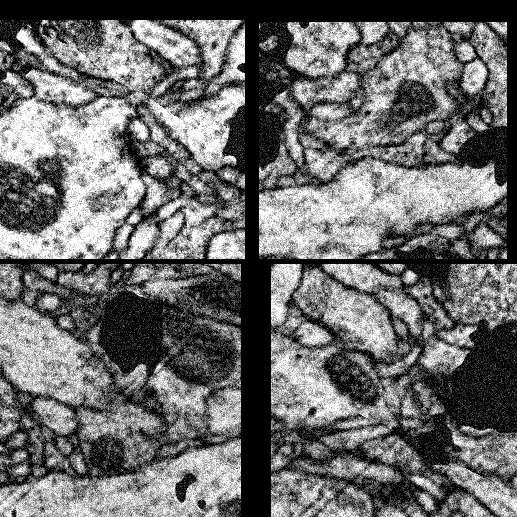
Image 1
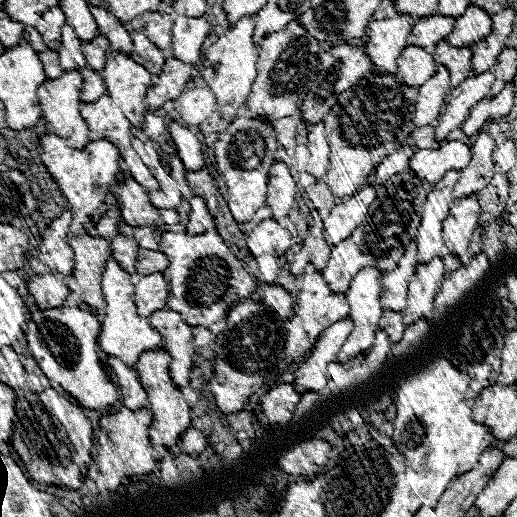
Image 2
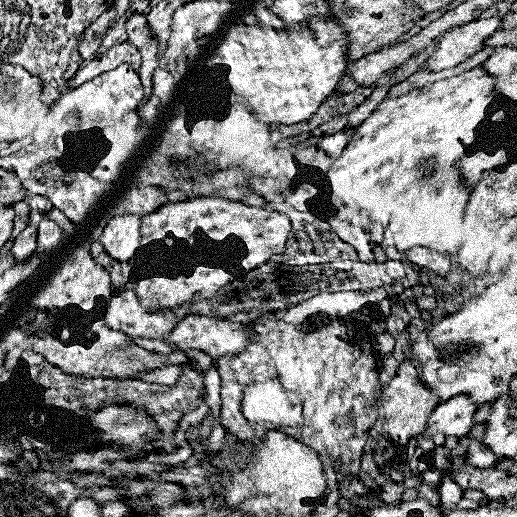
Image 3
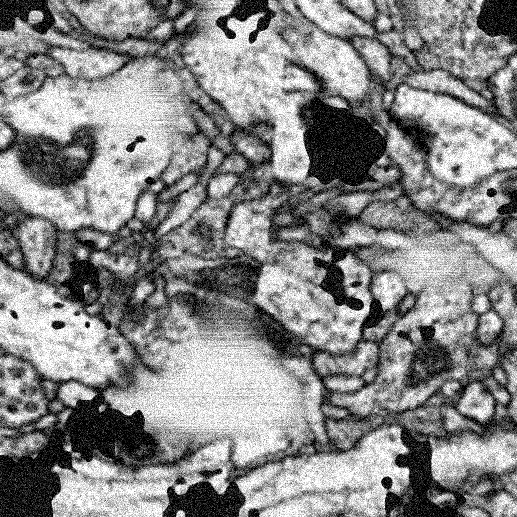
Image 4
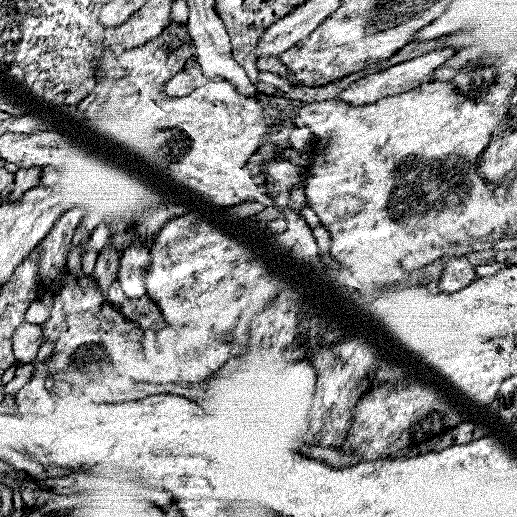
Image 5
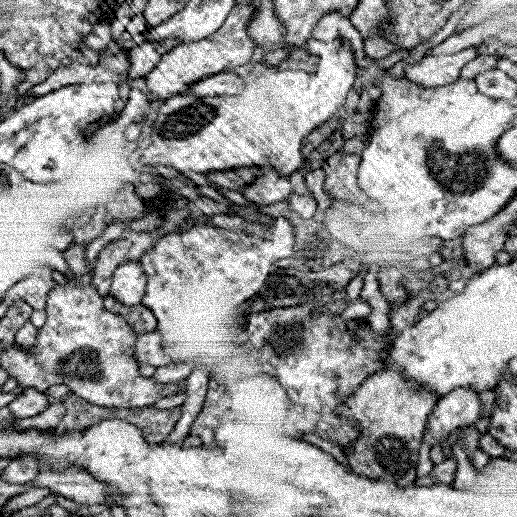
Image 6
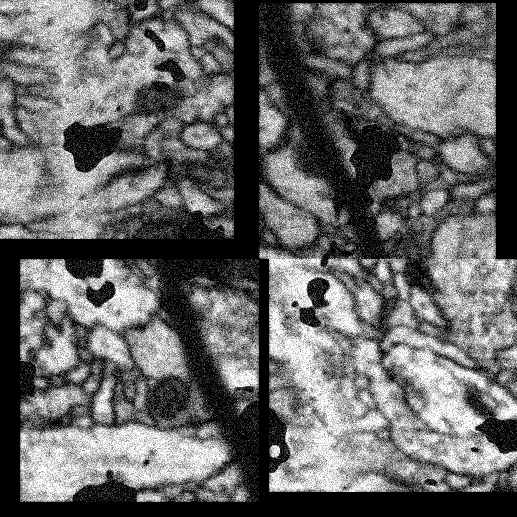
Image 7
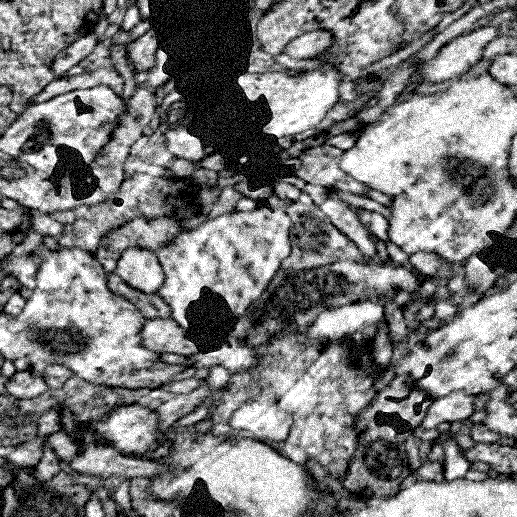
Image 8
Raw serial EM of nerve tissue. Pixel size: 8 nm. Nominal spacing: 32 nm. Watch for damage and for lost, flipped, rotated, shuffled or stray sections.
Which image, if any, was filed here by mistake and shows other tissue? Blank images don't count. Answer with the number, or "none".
2

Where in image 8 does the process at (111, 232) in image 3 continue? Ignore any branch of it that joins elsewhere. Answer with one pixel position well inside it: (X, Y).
(141, 271)

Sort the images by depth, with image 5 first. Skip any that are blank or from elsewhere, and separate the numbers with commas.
5, 1, 4, 6, 7, 8, 3

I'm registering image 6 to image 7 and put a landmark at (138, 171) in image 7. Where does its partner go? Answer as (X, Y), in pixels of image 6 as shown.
(66, 461)

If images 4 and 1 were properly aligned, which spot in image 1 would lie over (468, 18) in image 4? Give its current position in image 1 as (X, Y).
(503, 271)

